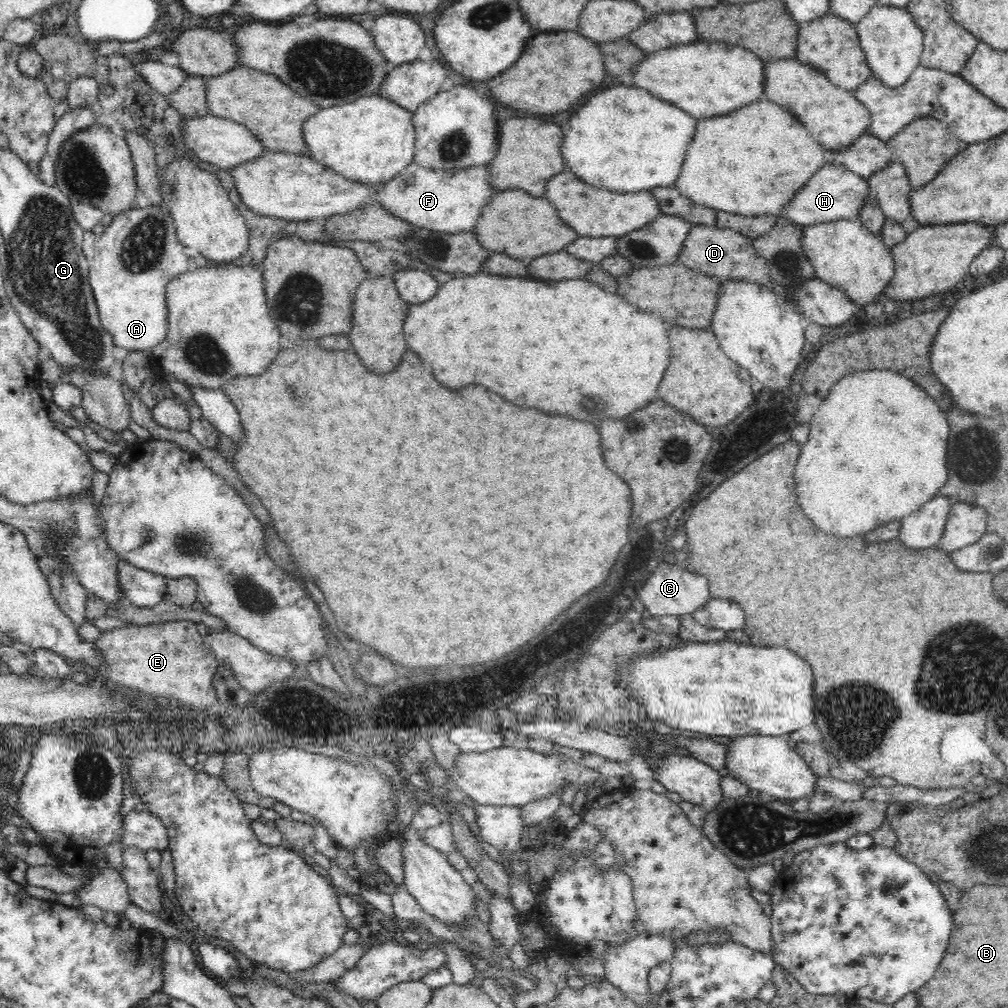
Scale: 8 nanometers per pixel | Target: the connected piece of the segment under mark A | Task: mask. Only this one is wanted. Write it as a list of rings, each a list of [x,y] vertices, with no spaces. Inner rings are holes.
[[[149,206],[141,209],[130,210],[123,214],[117,215],[112,220],[112,223],[106,227],[102,235],[96,238],[95,255],[89,264],[89,282],[91,285],[92,296],[95,298],[95,306],[97,307],[101,329],[112,337],[114,347],[124,348],[124,350],[135,352],[151,352],[159,345],[162,345],[168,328],[168,311],[166,306],[166,287],[174,278],[189,272],[188,259],[189,256],[184,253],[185,247],[178,241],[176,228],[174,227],[173,219],[165,207]]]

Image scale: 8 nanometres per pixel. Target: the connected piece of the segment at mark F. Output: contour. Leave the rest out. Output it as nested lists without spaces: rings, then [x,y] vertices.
[[[410,162],[402,172],[378,186],[376,198],[388,213],[408,222],[412,228],[446,231],[472,230],[482,206],[492,196],[484,166],[461,169],[430,169]]]

